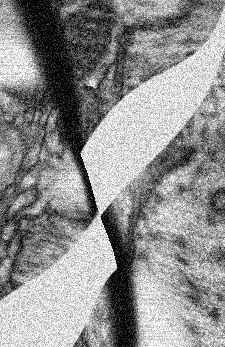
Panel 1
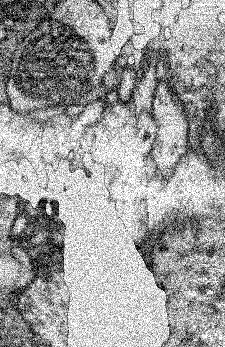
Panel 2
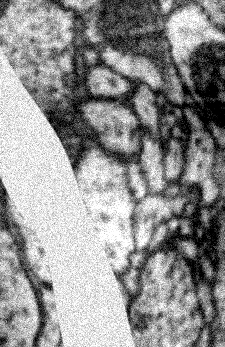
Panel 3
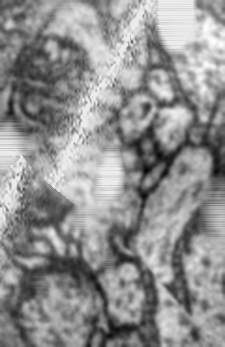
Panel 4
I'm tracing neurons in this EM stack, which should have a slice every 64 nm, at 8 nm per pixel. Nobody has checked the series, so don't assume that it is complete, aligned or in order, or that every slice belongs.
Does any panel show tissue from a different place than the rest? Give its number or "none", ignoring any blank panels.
none

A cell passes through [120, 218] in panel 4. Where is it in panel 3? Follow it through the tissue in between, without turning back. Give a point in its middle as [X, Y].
[166, 122]

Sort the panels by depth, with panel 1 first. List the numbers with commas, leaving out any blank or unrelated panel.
1, 3, 2, 4

